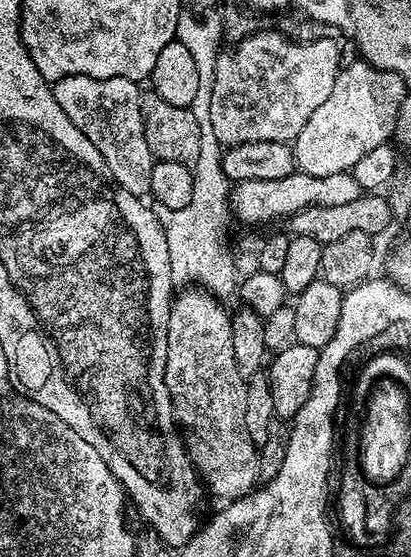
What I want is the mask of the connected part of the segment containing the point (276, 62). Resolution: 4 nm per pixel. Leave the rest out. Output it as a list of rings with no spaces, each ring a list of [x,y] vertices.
[[[267,28],[259,30],[258,33],[248,36],[247,38],[235,41],[231,50],[223,49],[219,53],[216,60],[216,74],[212,80],[212,125],[213,131],[223,147],[239,146],[240,144],[252,144],[256,140],[276,140],[277,142],[293,143],[296,136],[300,136],[300,128],[304,128],[304,124],[308,124],[308,119],[312,116],[312,112],[316,112],[316,108],[320,108],[320,104],[324,104],[324,100],[328,100],[328,96],[332,92],[332,84],[336,84],[336,76],[340,67],[343,65],[344,57],[338,51],[338,46],[330,38],[314,38],[311,42],[293,42],[290,38],[285,38],[280,31],[275,28]]]

